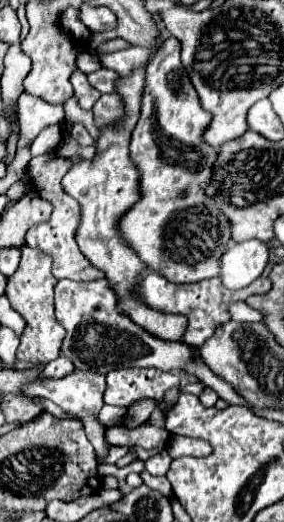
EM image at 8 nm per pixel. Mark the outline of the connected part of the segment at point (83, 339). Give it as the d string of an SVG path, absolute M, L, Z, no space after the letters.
M60 279L56 283L56 287L54 287L54 295L56 295L56 321L66 329L60 353L64 357L68 357L74 363L76 369L90 369L90 371L96 371L96 373L108 373L108 371L118 369L118 367L156 367L156 369L162 369L162 371L178 371L178 369L182 369L186 373L196 375L206 387L214 389L224 401L246 405L244 399L238 397L236 391L224 379L218 379L206 367L206 363L202 363L202 357L200 357L198 349L194 349L194 347L190 347L186 343L174 343L174 341L158 339L152 333L148 333L146 329L138 327L130 317L122 315L118 311L118 295L112 289L108 279L98 279L98 281L88 281L88 283L72 281L72 279Z

